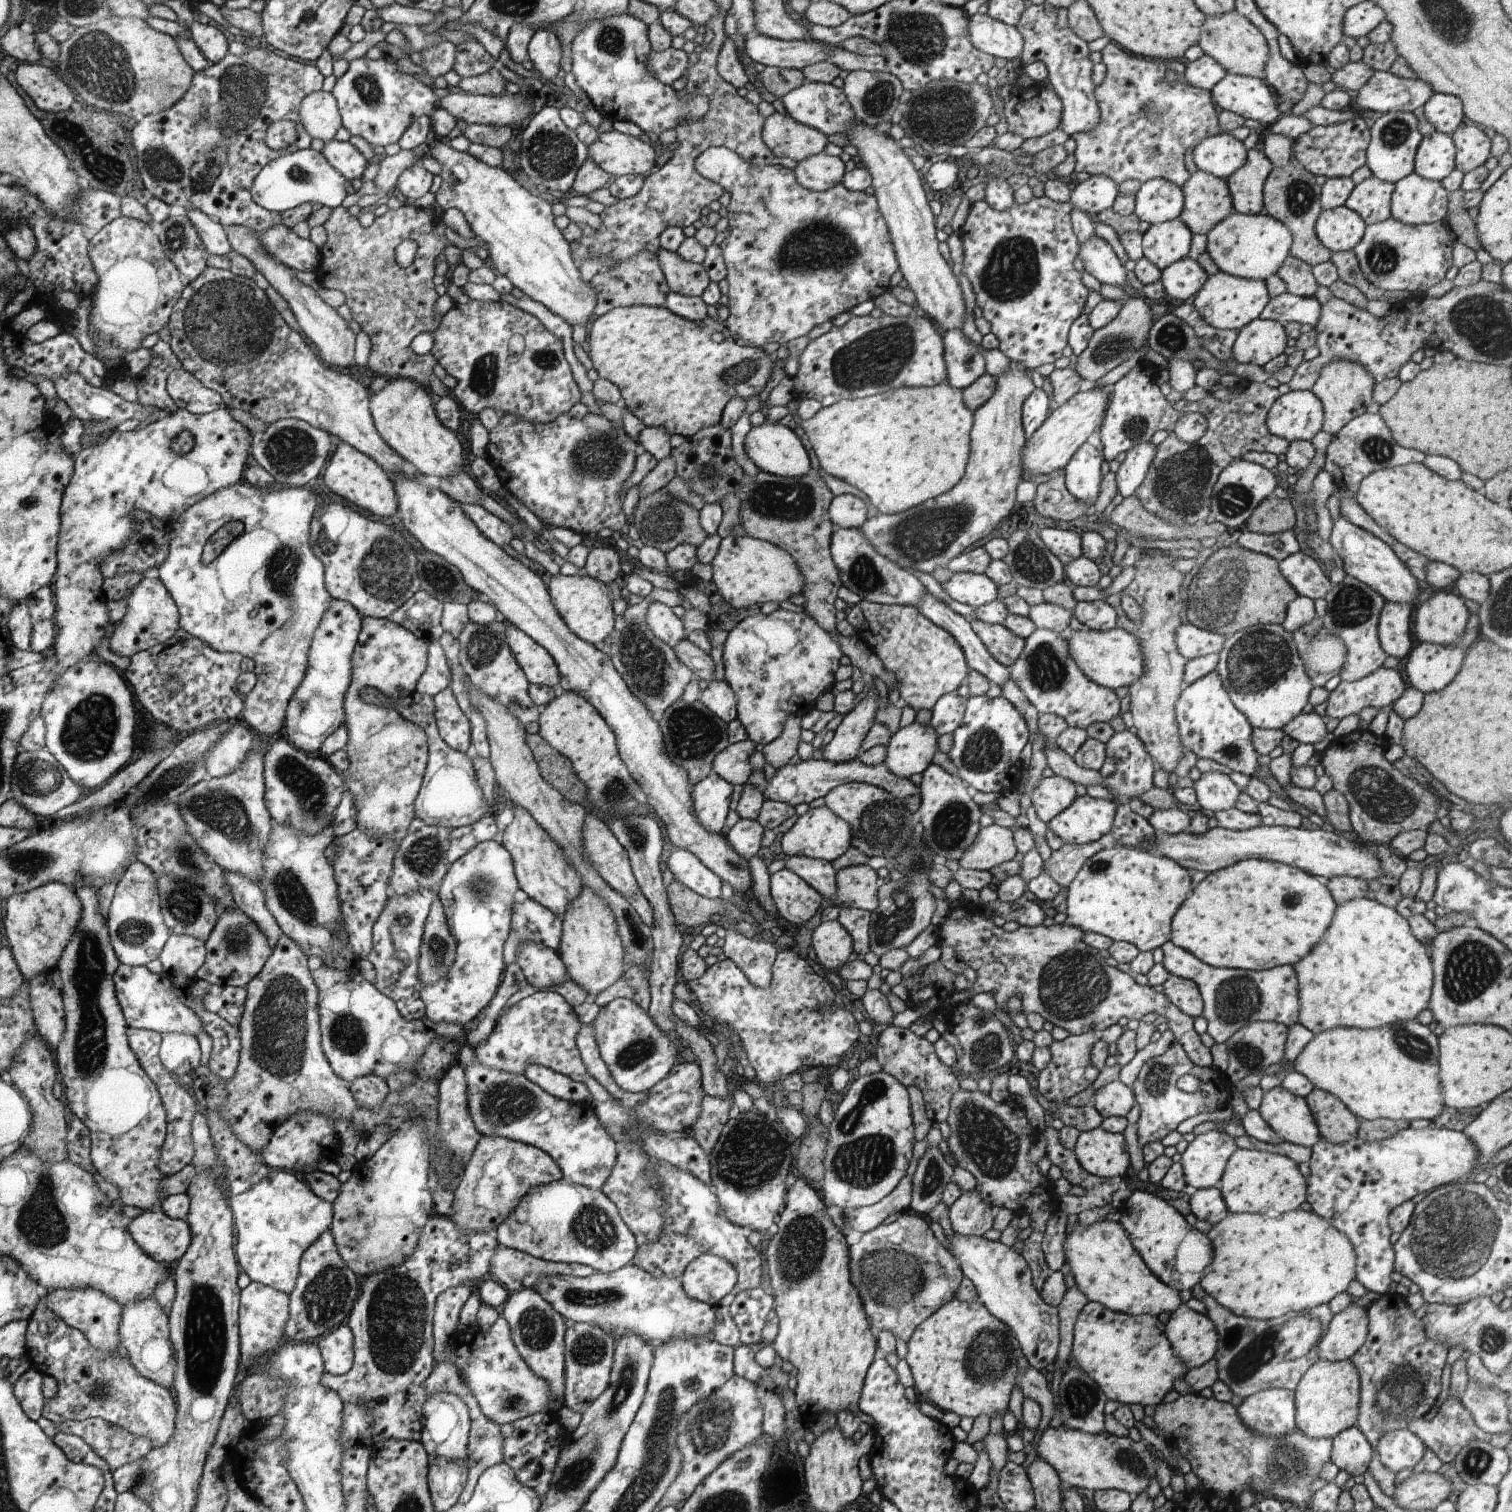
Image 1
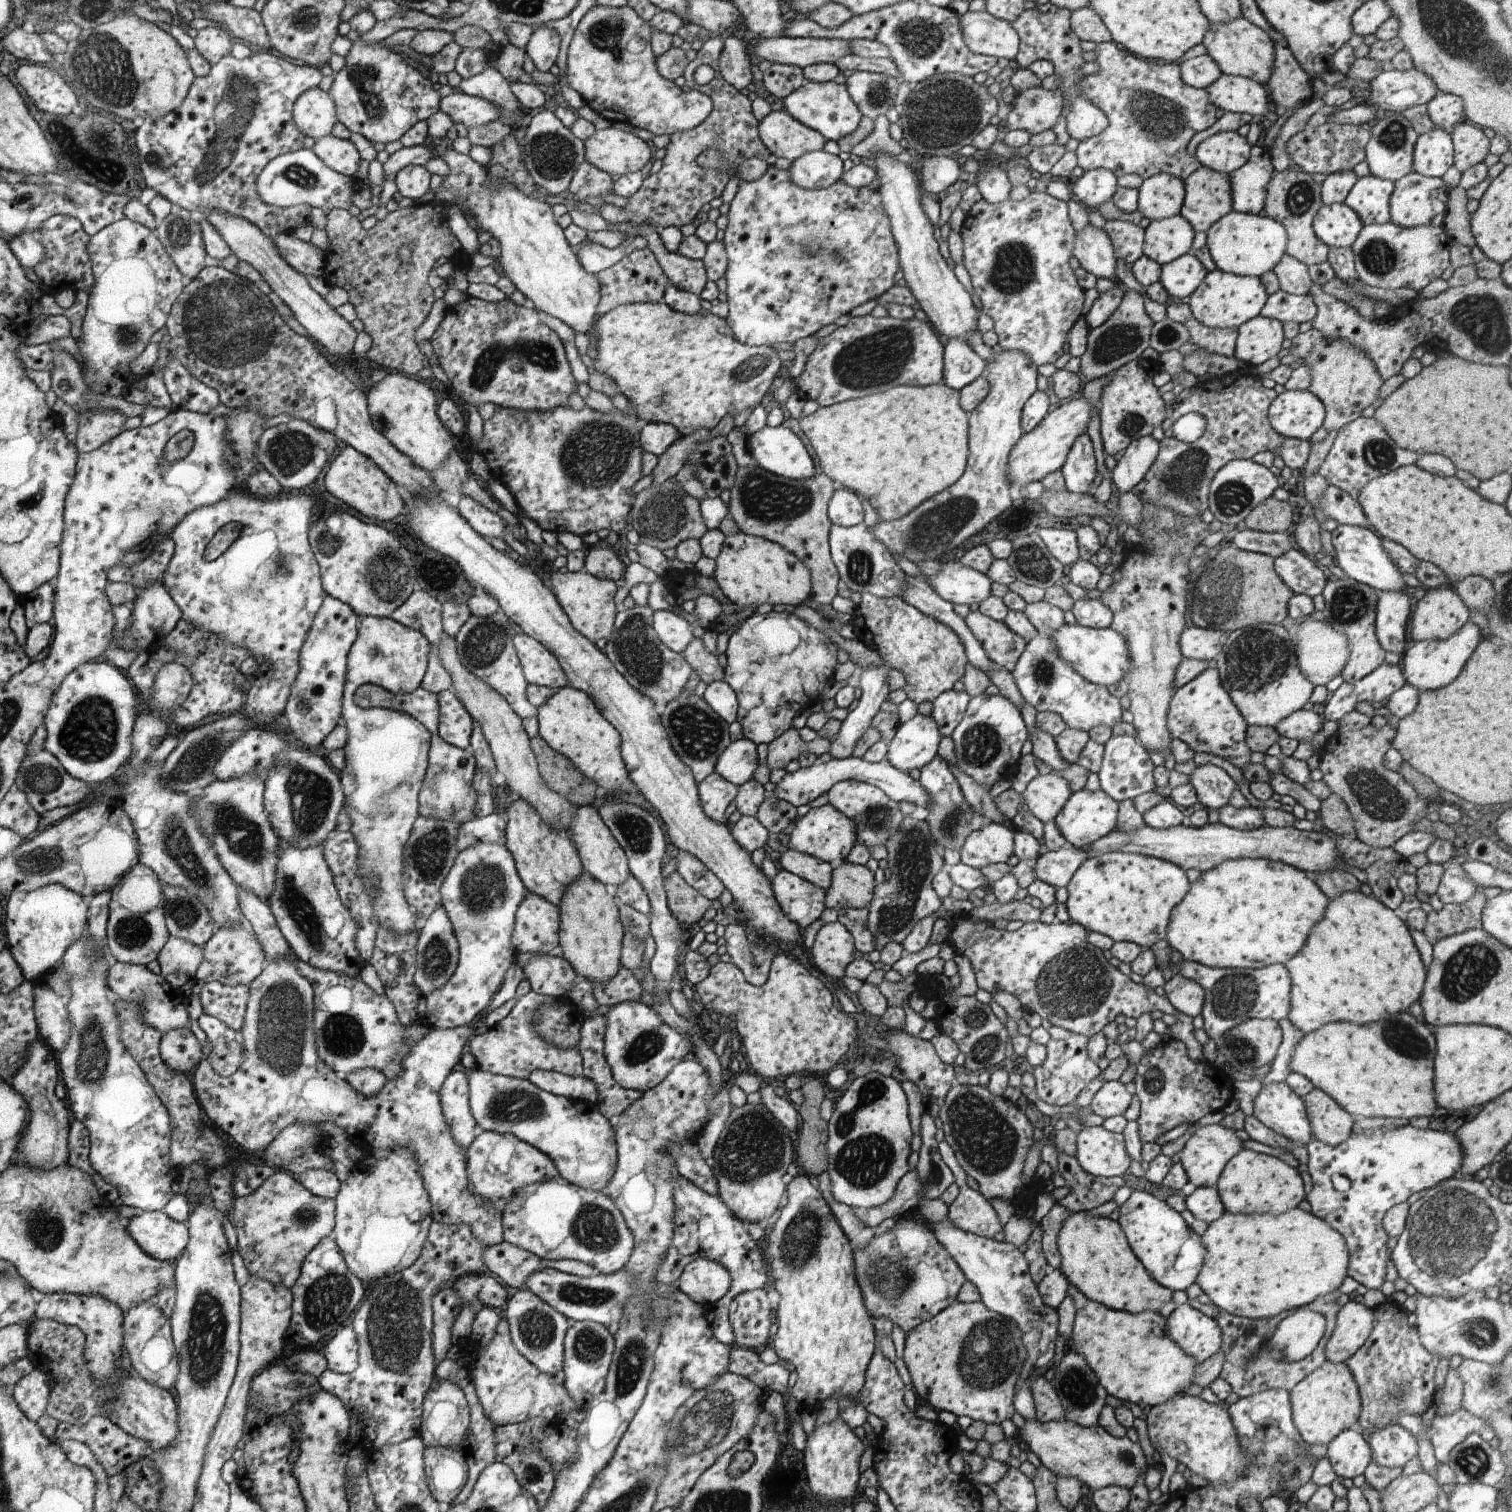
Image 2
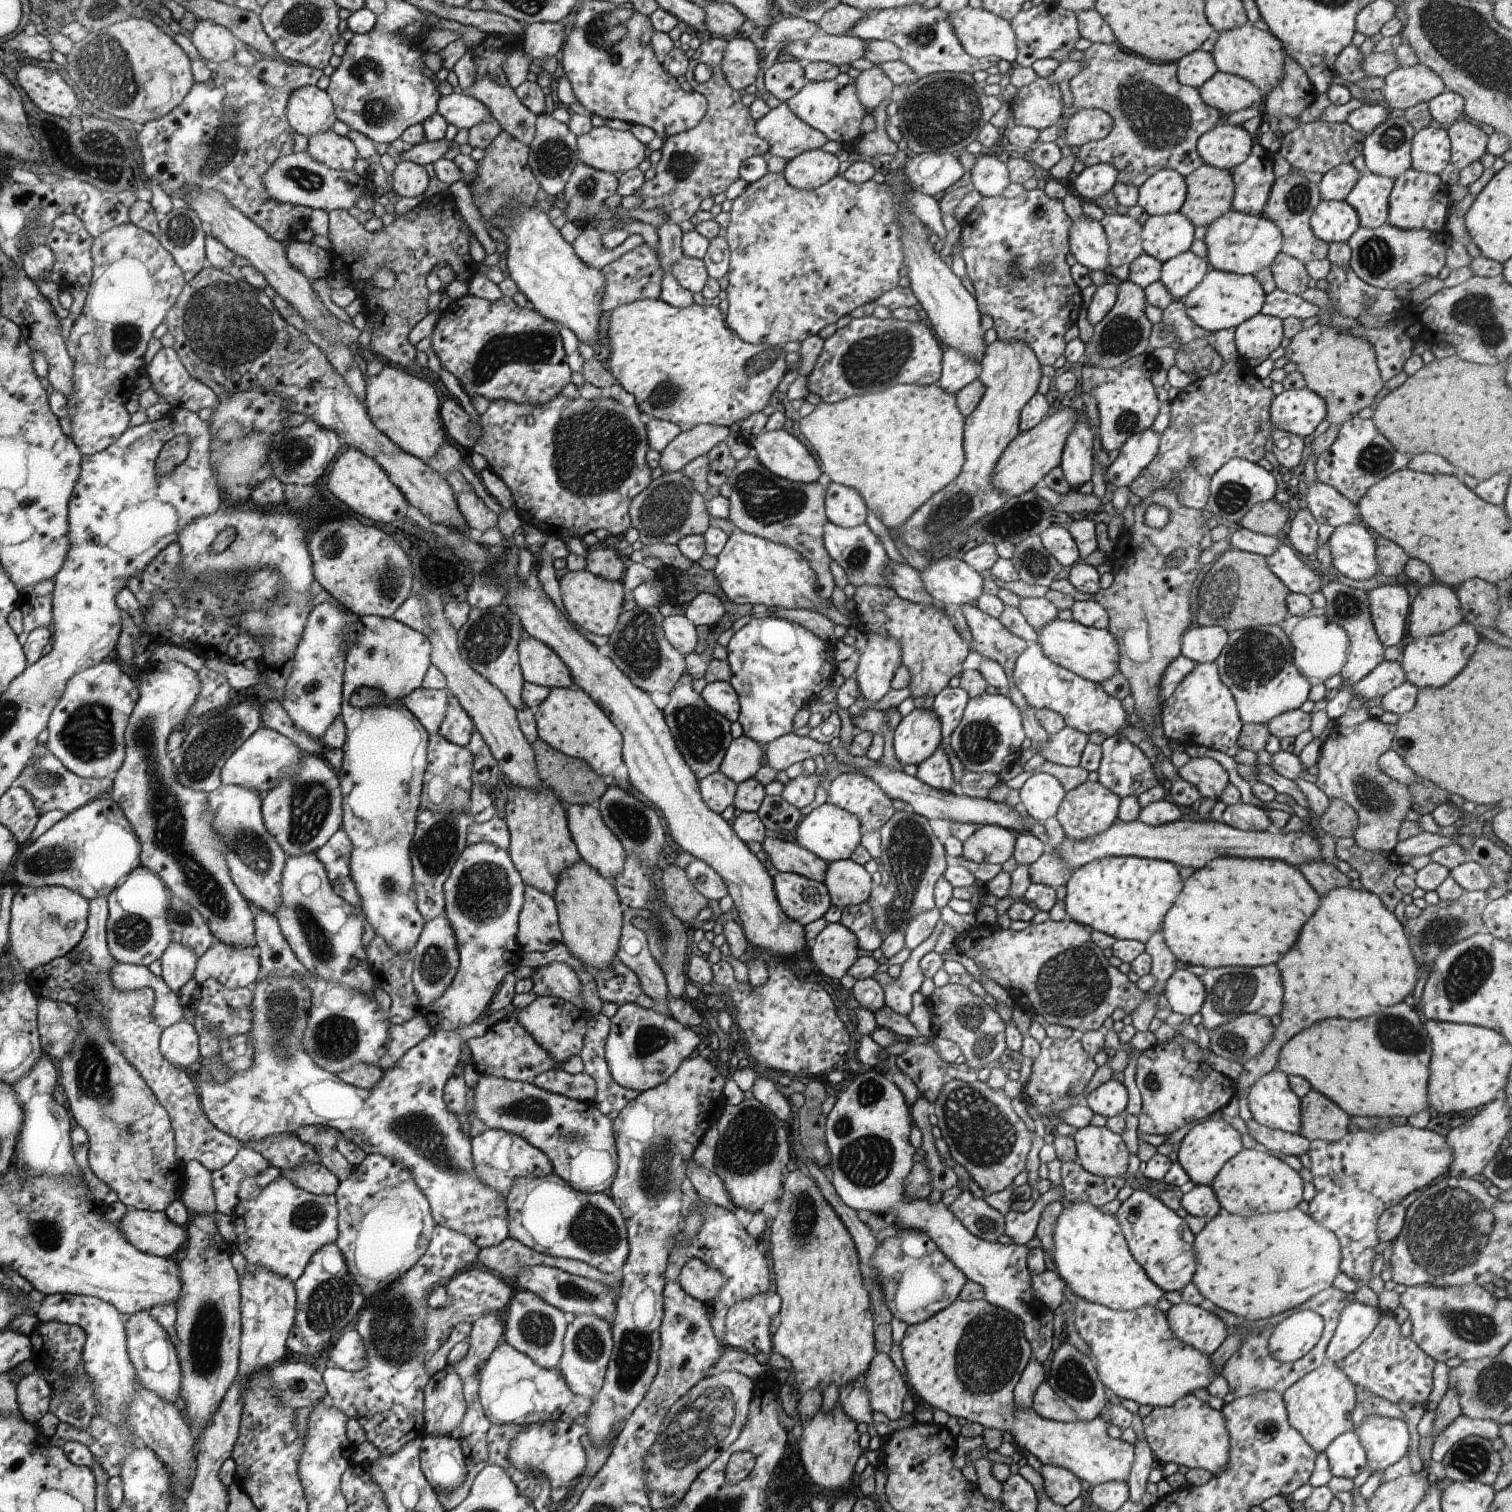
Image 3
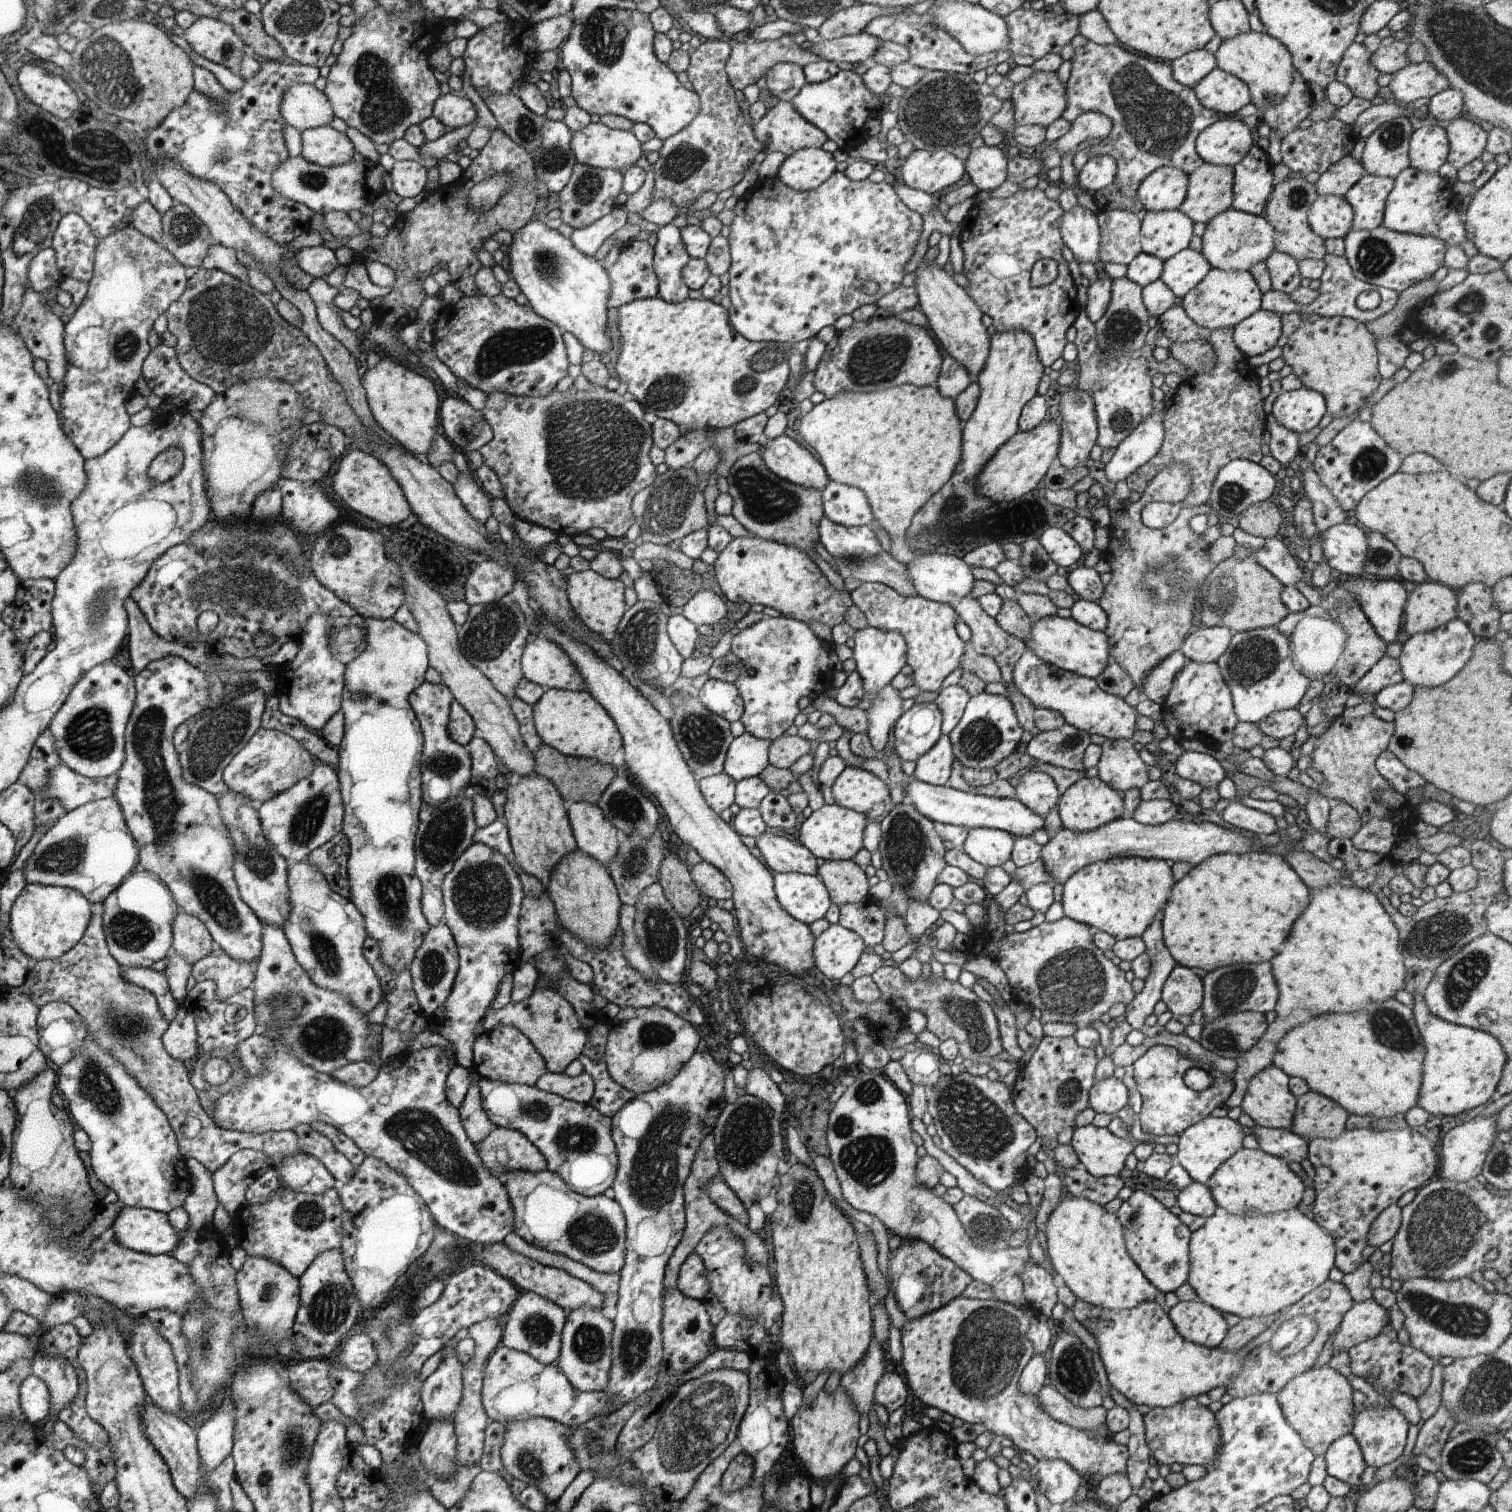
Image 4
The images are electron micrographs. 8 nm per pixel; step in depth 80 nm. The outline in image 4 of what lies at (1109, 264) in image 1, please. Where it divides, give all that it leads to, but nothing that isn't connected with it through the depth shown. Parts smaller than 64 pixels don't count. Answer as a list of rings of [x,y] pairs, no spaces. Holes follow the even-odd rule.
[[[1079,204],[1063,210],[1059,229],[1065,245],[1072,250],[1078,262],[1099,261],[1101,234],[1097,213]]]

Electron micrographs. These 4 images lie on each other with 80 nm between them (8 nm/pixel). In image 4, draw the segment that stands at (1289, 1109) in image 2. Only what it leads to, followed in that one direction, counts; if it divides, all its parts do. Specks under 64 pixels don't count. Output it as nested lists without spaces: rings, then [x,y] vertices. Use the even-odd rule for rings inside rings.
[[[1273,1064],[1267,1069],[1261,1070],[1249,1080],[1246,1094],[1243,1096],[1241,1109],[1258,1126],[1289,1130],[1297,1106],[1297,1098],[1289,1089],[1289,1080],[1290,1077]]]

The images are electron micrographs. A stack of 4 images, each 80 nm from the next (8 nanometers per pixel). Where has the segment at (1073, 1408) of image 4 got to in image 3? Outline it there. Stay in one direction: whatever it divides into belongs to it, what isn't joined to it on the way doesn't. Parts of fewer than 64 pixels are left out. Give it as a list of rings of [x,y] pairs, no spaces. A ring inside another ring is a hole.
[[[1046,1381],[1036,1389],[1031,1407],[1045,1419],[1063,1423],[1080,1421],[1075,1410],[1064,1399],[1061,1399]]]

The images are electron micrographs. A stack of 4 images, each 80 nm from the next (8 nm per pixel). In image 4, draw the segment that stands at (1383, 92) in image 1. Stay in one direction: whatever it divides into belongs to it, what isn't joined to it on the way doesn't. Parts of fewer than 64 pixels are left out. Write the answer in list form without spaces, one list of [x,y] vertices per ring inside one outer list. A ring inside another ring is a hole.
[[[1429,61],[1412,63],[1399,70],[1388,85],[1389,98],[1402,105],[1418,98],[1432,98],[1449,87],[1449,80]]]

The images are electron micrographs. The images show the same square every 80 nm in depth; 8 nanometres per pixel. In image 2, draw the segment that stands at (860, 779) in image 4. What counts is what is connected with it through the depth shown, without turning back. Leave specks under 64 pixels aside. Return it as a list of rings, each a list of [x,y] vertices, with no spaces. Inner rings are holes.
[[[841,780],[827,793],[829,803],[855,822],[857,842],[867,846],[868,850],[871,846],[885,845],[892,830],[898,828],[898,824],[904,818],[899,810],[899,802],[888,798],[878,787],[859,780]]]

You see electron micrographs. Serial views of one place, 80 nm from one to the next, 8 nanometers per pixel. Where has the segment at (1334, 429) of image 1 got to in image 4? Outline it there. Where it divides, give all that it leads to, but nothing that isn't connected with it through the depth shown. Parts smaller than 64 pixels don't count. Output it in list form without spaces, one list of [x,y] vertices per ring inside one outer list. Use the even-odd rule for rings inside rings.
[[[1306,313],[1301,314],[1301,323],[1300,326],[1288,336],[1288,342],[1282,347],[1281,357],[1284,358],[1285,364],[1289,364],[1292,368],[1292,373],[1299,376],[1299,380],[1302,381],[1302,384],[1307,389],[1312,389],[1318,391],[1320,394],[1323,394],[1323,397],[1326,399],[1327,410],[1330,411],[1335,418],[1336,417],[1349,417],[1350,415],[1362,410],[1365,404],[1369,400],[1369,396],[1379,387],[1380,381],[1383,379],[1380,371],[1378,370],[1378,351],[1377,344],[1375,341],[1375,336],[1371,330],[1360,321],[1350,318],[1348,316],[1333,316],[1333,317],[1320,317],[1316,322],[1310,322],[1308,320],[1308,315]]]

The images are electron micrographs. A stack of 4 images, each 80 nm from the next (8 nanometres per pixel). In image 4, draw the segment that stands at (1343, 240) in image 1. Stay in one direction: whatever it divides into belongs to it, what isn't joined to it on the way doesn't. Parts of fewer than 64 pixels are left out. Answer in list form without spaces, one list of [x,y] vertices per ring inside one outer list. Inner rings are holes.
[[[1318,195],[1308,211],[1309,227],[1323,239],[1344,238],[1351,228],[1354,211],[1344,196]]]

